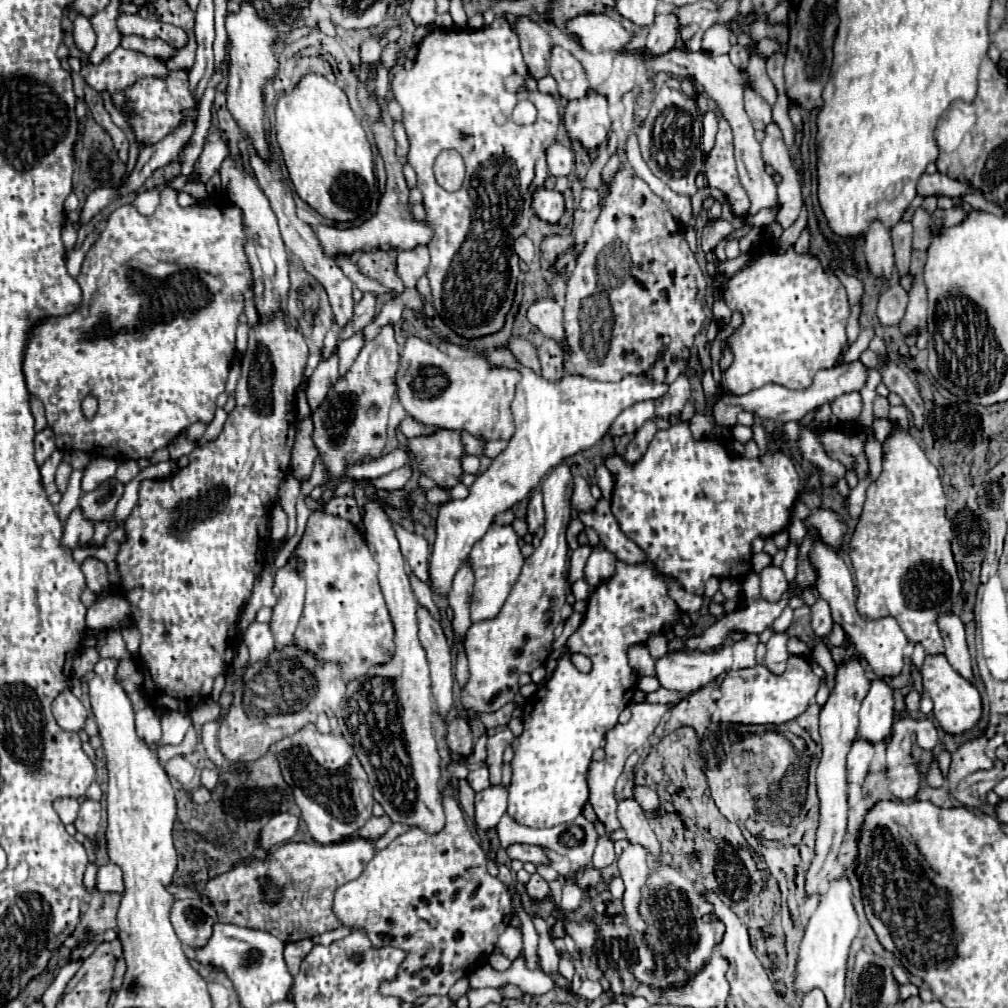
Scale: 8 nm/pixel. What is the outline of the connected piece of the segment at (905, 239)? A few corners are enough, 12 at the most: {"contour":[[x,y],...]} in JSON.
{"contour":[[911,223],[891,229],[899,275],[909,273]]}

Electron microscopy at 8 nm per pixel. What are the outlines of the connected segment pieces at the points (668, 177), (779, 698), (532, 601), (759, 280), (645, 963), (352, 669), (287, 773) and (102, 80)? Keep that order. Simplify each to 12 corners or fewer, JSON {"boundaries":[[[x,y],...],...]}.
{"boundaries":[[[669,77],[635,129],[653,175],[685,197],[703,169],[697,103]],[[807,657],[729,671],[715,723],[783,725],[815,699]],[[573,475],[543,479],[545,537],[465,637],[469,717],[541,667],[567,597]],[[763,231],[725,285],[743,315],[721,387],[807,389],[847,341],[817,255]],[[659,863],[639,903],[647,929],[633,975],[683,987],[725,925],[703,889]],[[313,511],[291,557],[297,647],[345,683],[395,653],[379,567],[347,519]],[[309,723],[273,753],[317,843],[367,823],[373,787],[345,737]],[[115,49],[99,65],[81,69],[115,107],[123,89],[143,77],[167,75],[157,57]]]}

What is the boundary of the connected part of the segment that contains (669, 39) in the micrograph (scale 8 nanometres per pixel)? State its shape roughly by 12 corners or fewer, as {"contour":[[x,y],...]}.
{"contour":[[657,15],[649,27],[645,55],[659,57],[675,47],[675,15]]}

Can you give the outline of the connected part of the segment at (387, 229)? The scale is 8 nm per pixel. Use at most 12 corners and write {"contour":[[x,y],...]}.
{"contour":[[369,101],[387,169],[379,213],[359,227],[315,225],[329,257],[379,247],[429,245],[433,229],[415,221],[383,111]]}

